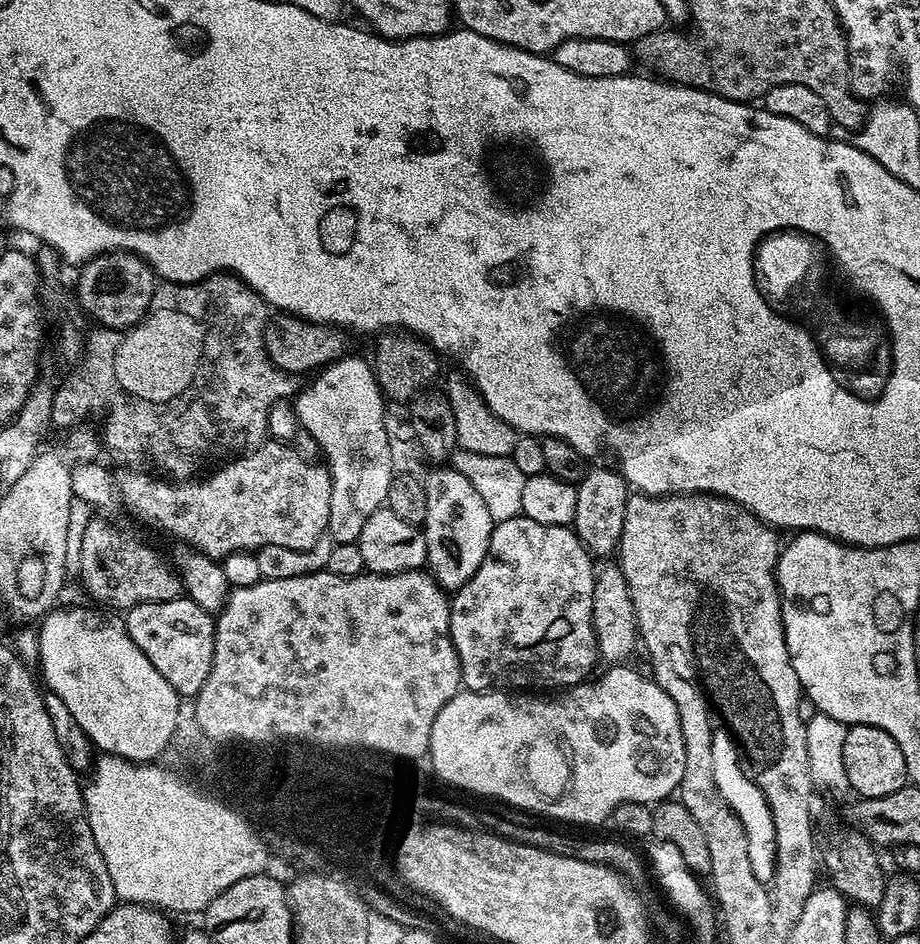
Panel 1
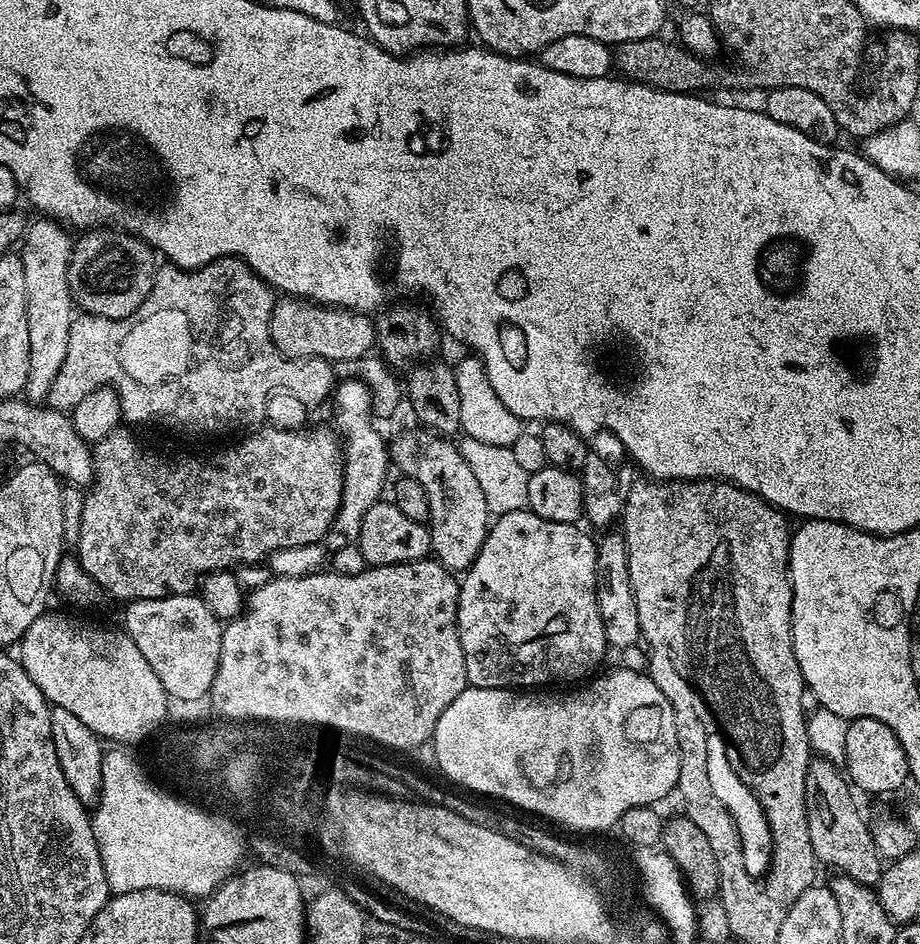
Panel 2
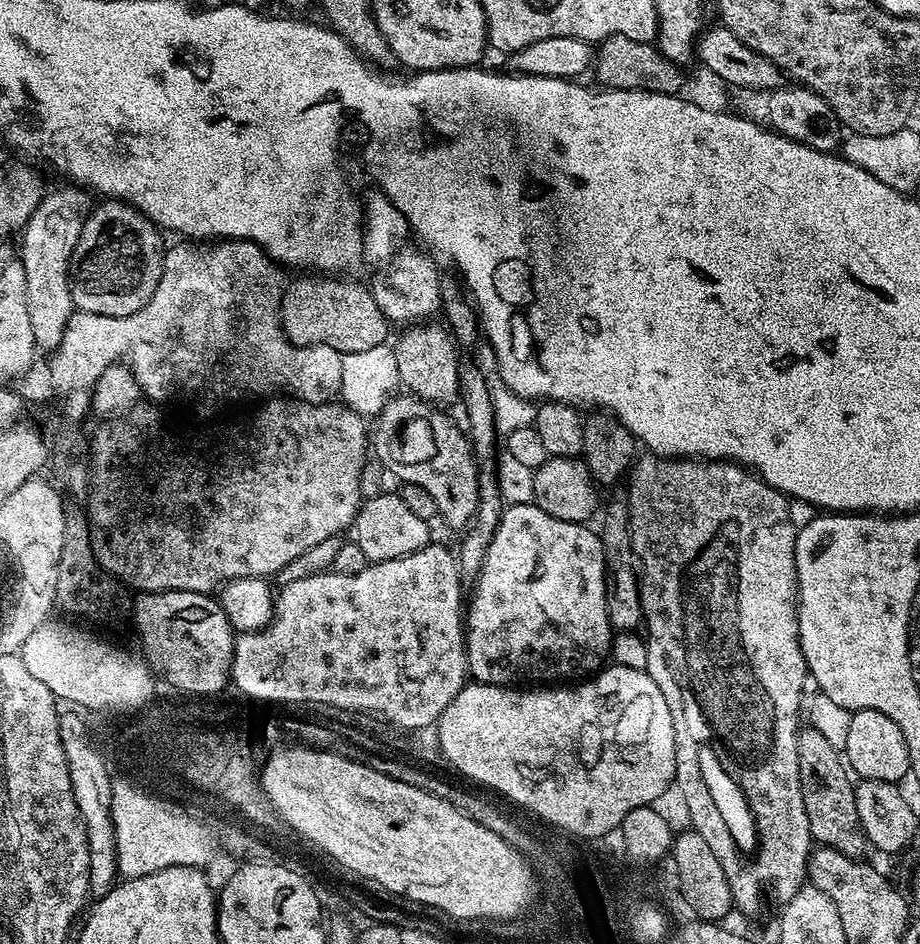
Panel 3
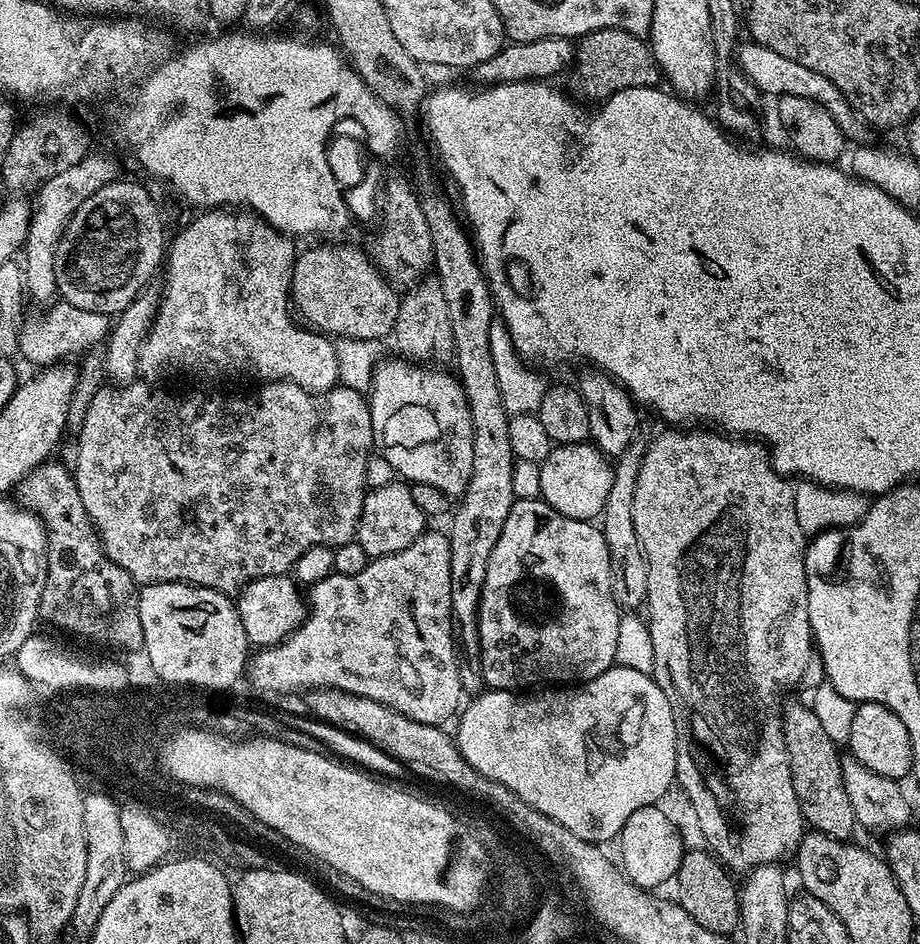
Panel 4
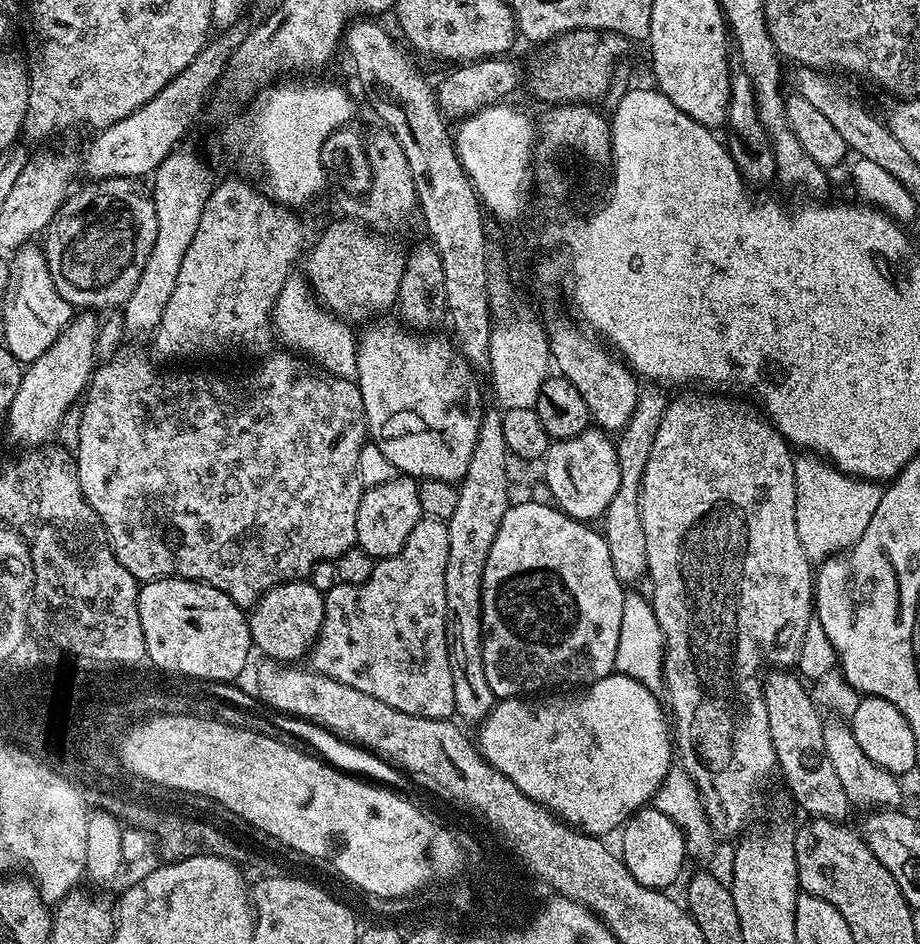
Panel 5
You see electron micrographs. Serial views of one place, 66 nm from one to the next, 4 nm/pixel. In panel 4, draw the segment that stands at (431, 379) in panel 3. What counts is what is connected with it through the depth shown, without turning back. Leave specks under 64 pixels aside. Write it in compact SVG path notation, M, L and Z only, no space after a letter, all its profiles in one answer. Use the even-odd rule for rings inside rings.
M435 274L425 275L400 296L400 309L394 329L394 341L401 357L424 366L448 366L453 363L456 347L454 330L450 330L450 314Z

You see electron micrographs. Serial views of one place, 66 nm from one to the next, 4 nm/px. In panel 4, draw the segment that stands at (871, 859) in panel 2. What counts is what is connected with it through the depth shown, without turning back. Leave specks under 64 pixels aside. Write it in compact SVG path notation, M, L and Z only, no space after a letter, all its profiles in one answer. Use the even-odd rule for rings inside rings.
M785 703L782 708L780 725L786 742L786 754L790 762L790 770L794 778L794 794L798 800L798 806L801 807L801 814L805 818L807 827L822 832L830 838L851 841L853 839L852 831L857 830L858 823L854 809L850 804L850 798L846 798L846 786L842 782L842 766L840 765L842 754L839 754L841 751L837 744L832 741L830 734L826 734L822 722L818 722L814 710L810 710L807 703Z

